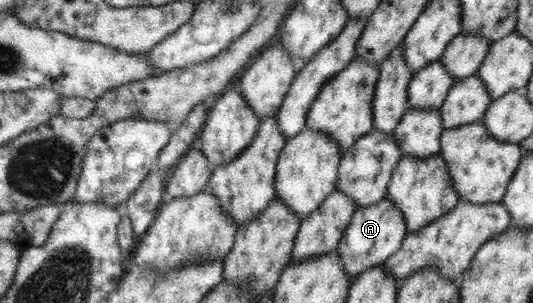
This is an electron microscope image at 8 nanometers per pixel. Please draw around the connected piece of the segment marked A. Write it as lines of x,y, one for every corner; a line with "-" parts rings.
384,198
376,204
358,207
336,249
338,256
342,259
344,272
353,280
370,267
382,265
402,246
407,234
403,212
400,212
391,200

